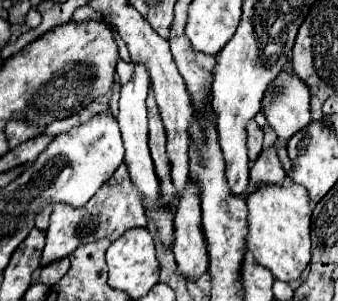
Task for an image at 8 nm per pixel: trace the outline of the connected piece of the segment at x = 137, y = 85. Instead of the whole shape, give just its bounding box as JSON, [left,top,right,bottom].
[117,64,175,250]

